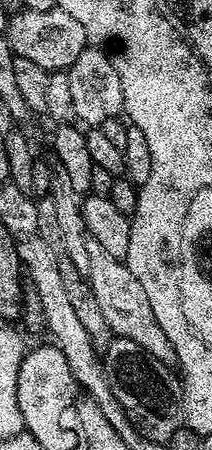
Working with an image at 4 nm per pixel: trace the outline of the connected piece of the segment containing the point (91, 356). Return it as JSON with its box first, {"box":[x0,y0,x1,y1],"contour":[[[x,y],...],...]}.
{"box":[16,236,112,404],"contour":[[[24,236],[16,243],[16,251],[20,257],[20,265],[26,271],[27,281],[38,288],[38,297],[42,300],[42,309],[46,312],[47,333],[53,334],[55,345],[66,356],[66,364],[70,364],[70,372],[80,381],[81,387],[97,402],[104,404],[111,399],[112,393],[108,380],[104,377],[104,367],[98,361],[98,351],[90,336],[78,320],[69,296],[62,285],[59,264],[61,259],[52,251],[52,246],[41,236]]]}

